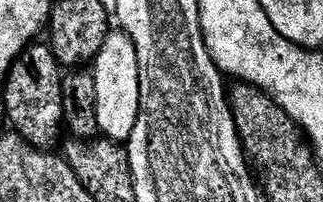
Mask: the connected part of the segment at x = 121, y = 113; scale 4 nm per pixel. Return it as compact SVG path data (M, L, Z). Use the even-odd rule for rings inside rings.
M119 28L109 29L90 69L94 76L100 134L113 142L123 143L130 136L138 116L138 56L130 36Z

